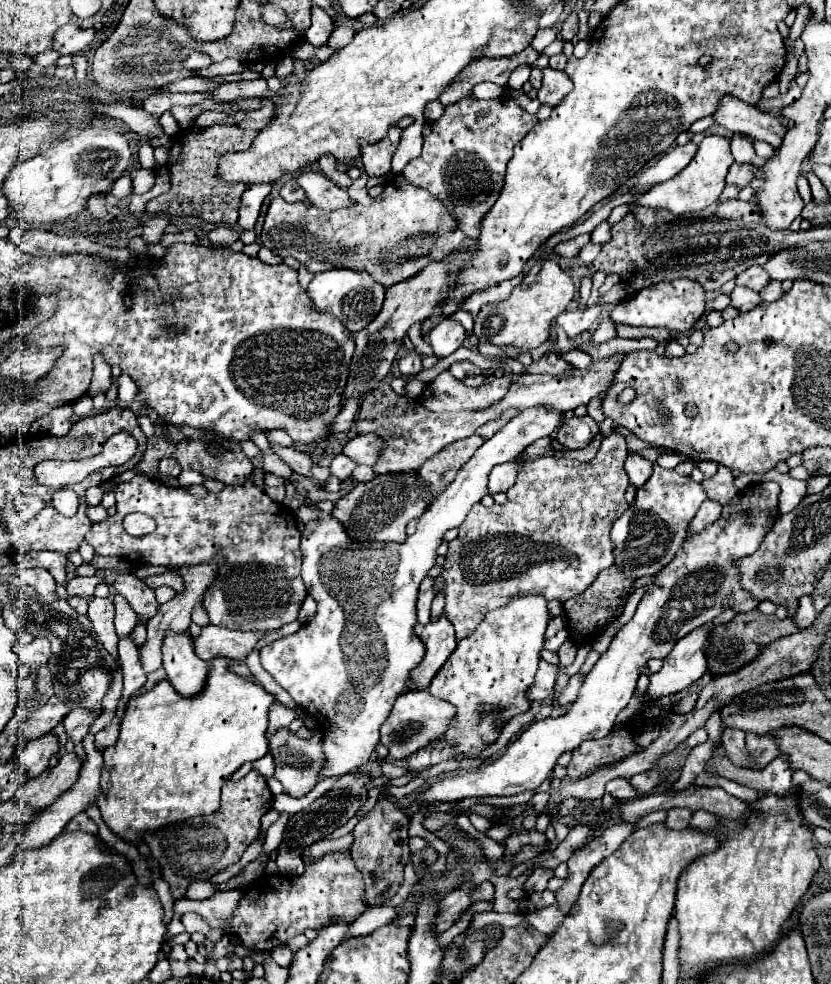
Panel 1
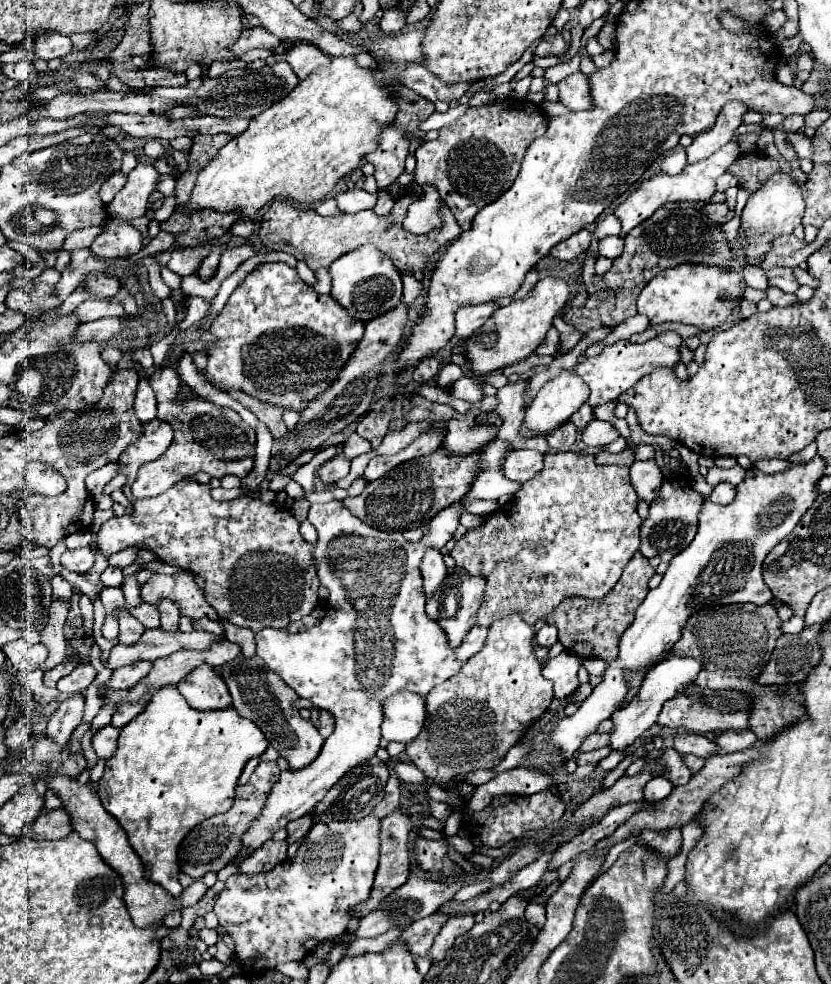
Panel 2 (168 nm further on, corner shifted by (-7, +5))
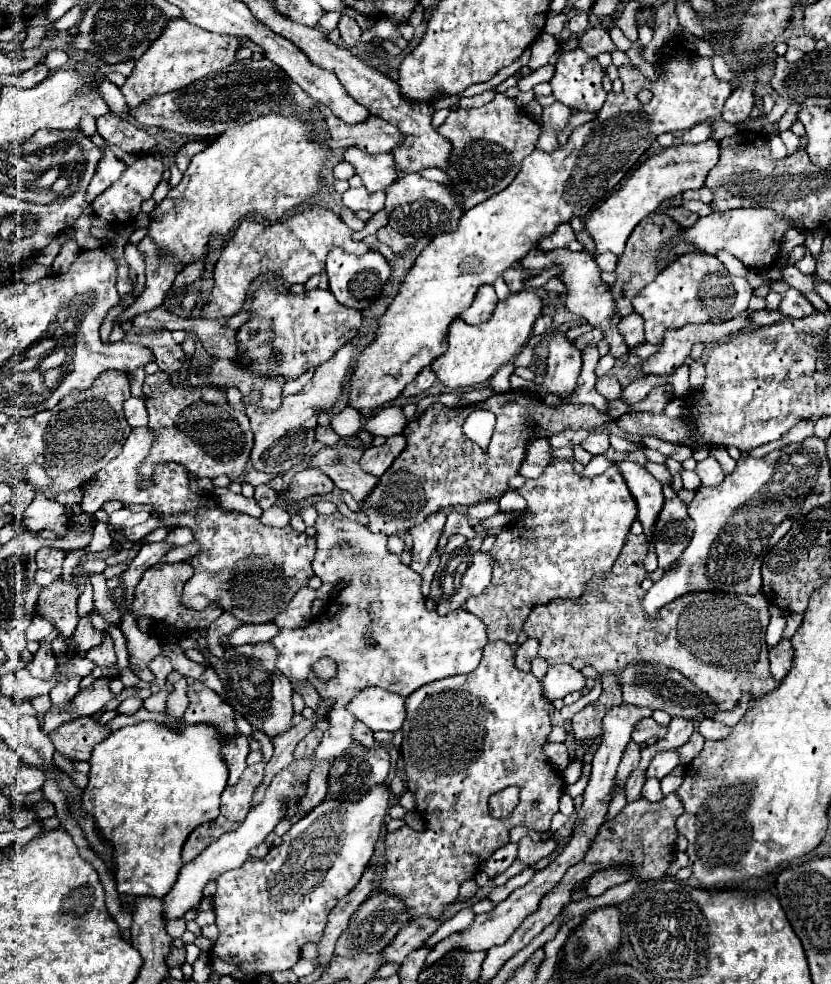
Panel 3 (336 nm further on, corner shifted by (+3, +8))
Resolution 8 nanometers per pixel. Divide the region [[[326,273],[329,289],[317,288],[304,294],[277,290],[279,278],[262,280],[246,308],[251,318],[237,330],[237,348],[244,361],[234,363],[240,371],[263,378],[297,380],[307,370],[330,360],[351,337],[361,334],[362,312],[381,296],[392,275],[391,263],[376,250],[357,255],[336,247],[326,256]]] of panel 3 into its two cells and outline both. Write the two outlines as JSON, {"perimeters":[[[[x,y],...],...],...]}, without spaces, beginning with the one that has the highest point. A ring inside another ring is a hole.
{"perimeters":[[[[336,247],[326,256],[326,273],[329,277],[329,289],[337,302],[363,312],[381,296],[383,288],[392,275],[391,263],[380,252],[369,249],[363,255],[345,252],[344,248]]],[[[265,277],[260,284],[246,308],[251,318],[237,330],[237,348],[244,361],[234,363],[240,371],[263,378],[297,380],[307,370],[330,360],[351,337],[361,334],[362,312],[337,302],[328,289],[292,294],[277,290],[280,280],[276,277]]]]}

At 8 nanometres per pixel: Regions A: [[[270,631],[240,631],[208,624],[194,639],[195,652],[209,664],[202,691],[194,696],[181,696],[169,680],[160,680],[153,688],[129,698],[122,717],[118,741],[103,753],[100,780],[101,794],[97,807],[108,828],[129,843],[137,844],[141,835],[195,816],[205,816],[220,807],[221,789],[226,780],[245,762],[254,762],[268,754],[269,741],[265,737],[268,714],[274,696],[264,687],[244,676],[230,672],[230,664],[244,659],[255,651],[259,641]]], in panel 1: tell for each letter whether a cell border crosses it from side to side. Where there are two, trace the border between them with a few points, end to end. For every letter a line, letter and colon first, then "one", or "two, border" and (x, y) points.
A: two, border (235, 659), (223, 655), (215, 655), (206, 660)

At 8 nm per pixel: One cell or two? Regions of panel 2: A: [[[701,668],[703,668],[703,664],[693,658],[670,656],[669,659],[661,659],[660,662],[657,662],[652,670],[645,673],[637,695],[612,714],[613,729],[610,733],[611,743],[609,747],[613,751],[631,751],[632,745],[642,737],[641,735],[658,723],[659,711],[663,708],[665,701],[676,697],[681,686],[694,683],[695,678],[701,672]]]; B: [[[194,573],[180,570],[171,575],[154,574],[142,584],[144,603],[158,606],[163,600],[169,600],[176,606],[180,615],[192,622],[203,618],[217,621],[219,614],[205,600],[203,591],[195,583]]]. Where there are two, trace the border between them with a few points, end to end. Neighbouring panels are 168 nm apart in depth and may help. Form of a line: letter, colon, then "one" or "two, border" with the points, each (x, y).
A: one
B: one

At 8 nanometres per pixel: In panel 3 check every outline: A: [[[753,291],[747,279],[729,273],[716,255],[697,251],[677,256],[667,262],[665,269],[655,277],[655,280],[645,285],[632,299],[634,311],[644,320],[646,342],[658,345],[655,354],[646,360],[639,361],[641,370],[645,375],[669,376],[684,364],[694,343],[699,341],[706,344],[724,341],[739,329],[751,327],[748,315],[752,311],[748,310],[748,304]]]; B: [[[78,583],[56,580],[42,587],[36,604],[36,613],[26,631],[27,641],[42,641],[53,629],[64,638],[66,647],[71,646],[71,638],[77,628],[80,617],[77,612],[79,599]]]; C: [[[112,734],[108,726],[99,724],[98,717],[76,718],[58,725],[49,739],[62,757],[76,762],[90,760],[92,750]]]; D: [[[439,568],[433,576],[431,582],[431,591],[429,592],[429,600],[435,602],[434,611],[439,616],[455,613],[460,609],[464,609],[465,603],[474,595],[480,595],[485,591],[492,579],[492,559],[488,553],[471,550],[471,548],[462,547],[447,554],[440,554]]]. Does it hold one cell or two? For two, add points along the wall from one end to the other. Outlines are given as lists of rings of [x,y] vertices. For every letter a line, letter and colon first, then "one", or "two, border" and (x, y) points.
A: two, border (747, 309), (725, 321), (685, 323), (679, 327), (668, 328), (658, 345)
B: two, border (36, 611), (46, 617), (54, 628)
C: one
D: one

